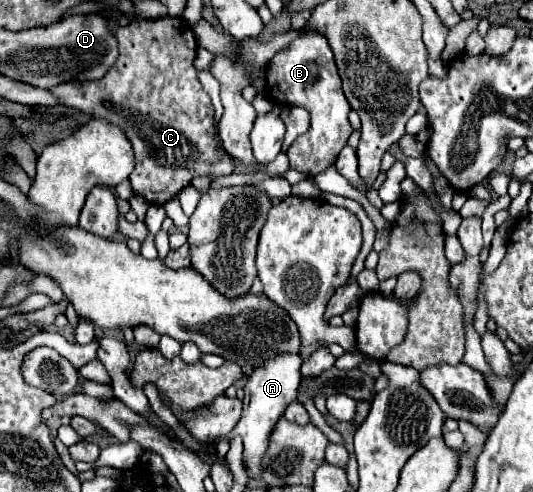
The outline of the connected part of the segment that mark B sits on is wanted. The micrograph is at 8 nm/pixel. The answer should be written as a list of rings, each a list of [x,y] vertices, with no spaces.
[[[306,33],[302,39],[296,39],[290,47],[278,53],[266,69],[266,95],[274,105],[282,107],[302,107],[310,113],[310,127],[304,135],[296,137],[296,141],[286,151],[290,159],[290,167],[316,177],[328,167],[334,165],[338,153],[346,145],[352,135],[352,125],[348,121],[350,105],[342,93],[342,81],[328,47],[328,41],[318,33]]]

